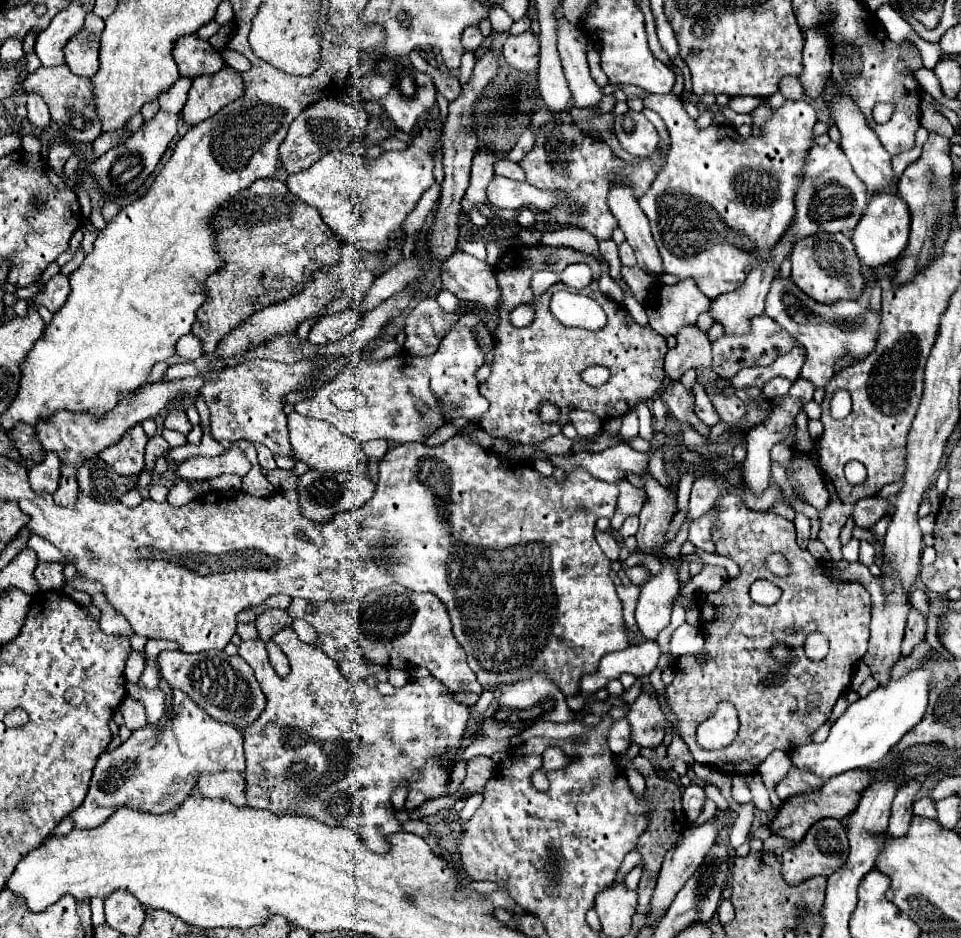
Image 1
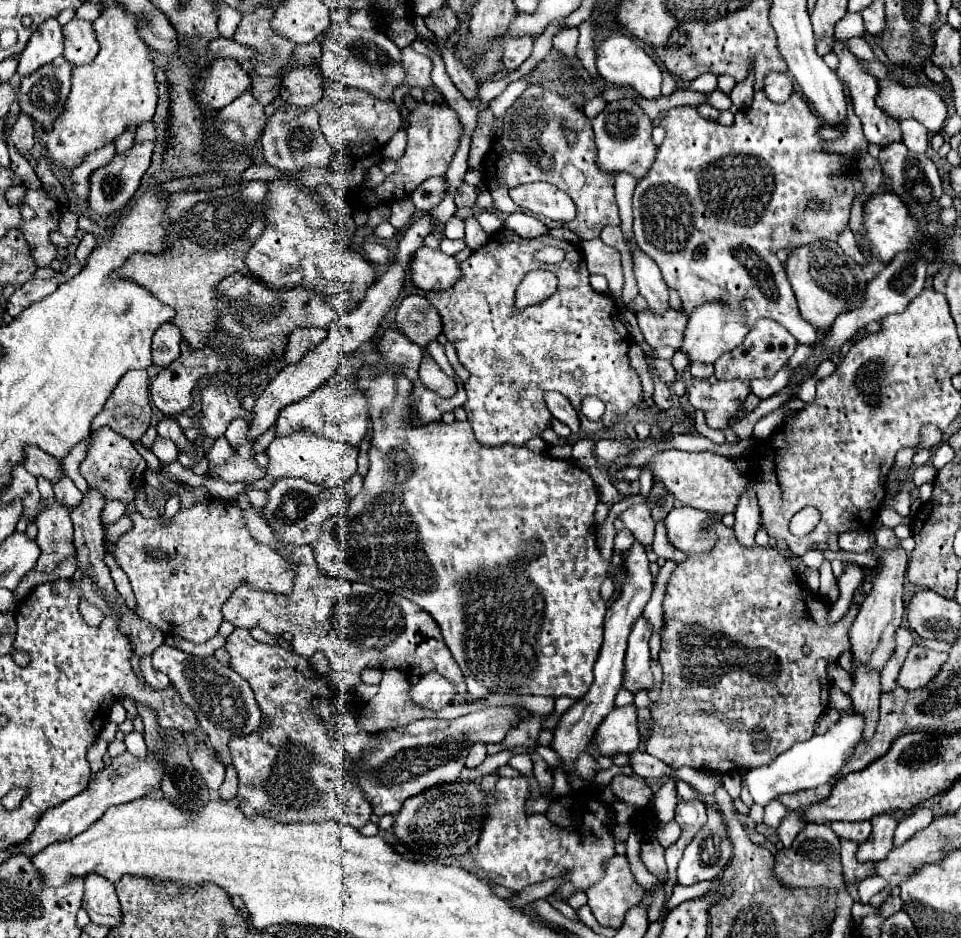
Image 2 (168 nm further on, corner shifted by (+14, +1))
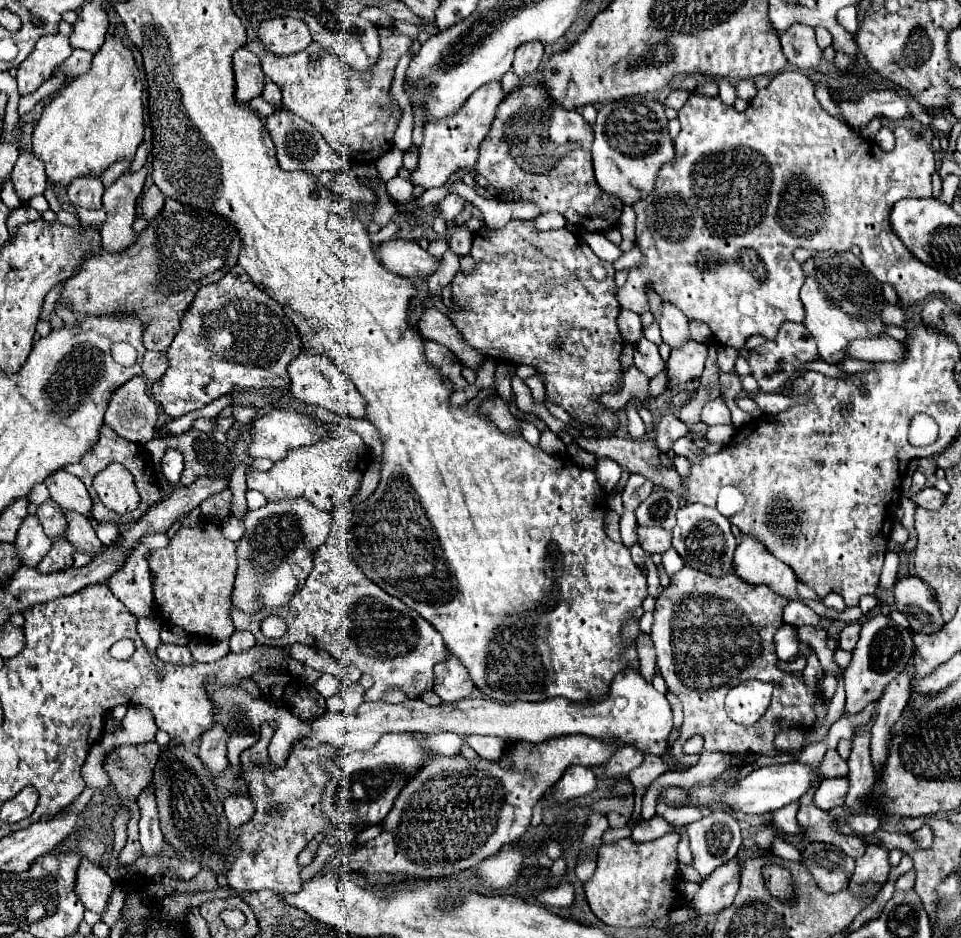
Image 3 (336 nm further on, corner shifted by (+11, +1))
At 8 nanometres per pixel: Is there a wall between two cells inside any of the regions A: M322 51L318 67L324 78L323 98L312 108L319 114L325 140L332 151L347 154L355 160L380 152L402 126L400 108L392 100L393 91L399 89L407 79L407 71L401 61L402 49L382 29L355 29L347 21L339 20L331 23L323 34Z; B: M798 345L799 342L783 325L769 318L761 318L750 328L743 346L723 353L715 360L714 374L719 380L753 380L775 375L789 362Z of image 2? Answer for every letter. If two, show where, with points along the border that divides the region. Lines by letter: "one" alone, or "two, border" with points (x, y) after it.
A: two, border (324, 79), (328, 78), (348, 86), (360, 88), (377, 98), (391, 99)
B: one

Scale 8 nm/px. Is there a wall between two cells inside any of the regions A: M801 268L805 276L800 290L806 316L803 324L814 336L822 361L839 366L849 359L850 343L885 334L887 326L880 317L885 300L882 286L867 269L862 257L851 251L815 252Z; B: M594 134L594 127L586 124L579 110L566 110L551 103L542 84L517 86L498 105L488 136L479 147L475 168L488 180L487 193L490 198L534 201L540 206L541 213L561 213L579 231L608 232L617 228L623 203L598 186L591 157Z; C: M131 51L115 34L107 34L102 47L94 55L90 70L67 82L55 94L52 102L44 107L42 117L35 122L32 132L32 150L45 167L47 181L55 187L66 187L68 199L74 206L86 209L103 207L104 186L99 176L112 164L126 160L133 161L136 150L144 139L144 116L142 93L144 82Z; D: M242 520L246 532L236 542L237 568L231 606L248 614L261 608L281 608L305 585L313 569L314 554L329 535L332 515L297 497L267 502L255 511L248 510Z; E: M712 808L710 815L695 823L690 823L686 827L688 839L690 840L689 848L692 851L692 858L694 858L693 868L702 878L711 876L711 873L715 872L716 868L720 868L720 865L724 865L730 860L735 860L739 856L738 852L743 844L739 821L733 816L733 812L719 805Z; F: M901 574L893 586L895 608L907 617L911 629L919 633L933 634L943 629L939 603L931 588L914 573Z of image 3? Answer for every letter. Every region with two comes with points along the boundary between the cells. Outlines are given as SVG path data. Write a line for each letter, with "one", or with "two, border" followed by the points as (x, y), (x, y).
A: one
B: one
C: two, border (98, 177), (93, 175), (78, 176), (66, 187)
D: one
E: one
F: one

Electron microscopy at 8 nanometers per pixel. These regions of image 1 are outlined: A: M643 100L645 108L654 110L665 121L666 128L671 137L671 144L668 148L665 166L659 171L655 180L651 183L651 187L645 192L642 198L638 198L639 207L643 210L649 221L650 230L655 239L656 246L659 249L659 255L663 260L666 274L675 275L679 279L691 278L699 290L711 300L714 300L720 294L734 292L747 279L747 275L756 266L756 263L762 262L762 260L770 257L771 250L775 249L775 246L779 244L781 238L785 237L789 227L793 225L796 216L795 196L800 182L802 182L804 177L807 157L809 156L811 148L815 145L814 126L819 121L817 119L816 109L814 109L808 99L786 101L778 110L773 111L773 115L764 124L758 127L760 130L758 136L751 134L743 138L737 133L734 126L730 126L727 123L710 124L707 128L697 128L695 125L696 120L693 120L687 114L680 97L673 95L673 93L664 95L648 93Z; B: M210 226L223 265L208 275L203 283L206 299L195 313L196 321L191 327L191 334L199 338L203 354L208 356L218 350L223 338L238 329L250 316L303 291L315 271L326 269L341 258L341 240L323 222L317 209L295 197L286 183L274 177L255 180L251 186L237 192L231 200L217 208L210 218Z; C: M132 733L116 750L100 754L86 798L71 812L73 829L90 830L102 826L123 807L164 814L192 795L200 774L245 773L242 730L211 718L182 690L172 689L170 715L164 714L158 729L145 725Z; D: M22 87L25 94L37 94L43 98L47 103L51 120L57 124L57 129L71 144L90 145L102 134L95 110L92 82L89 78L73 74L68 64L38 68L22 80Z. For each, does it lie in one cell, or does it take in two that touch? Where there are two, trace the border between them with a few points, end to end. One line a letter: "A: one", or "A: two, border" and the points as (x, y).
A: one
B: one
C: one
D: one

